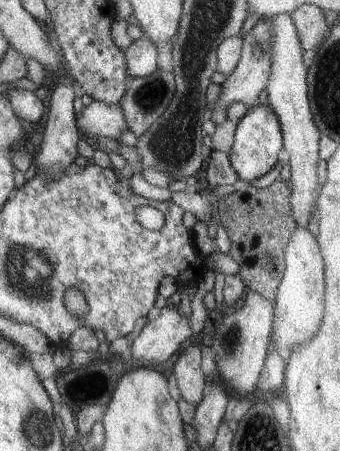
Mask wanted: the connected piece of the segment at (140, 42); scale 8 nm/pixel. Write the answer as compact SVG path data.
M143 36L131 42L125 49L126 73L133 78L141 78L156 71L156 47Z

